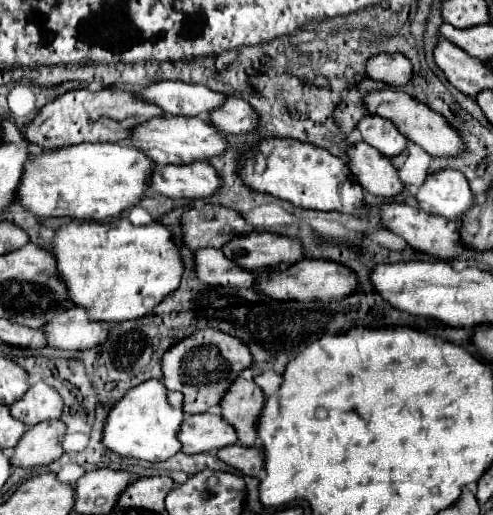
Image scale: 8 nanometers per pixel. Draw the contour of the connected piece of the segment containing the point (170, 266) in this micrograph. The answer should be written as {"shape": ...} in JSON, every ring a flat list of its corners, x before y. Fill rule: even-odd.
{"shape":[[73,219,55,229,51,241,51,253,55,257,57,279,67,287,67,299,73,305,85,309,93,321,109,323,109,325,147,315,153,307,161,303,165,295,177,289,177,283,181,281,183,275,179,249,173,243,171,233,161,223,149,223,137,227,127,219,115,219,107,223]]}

